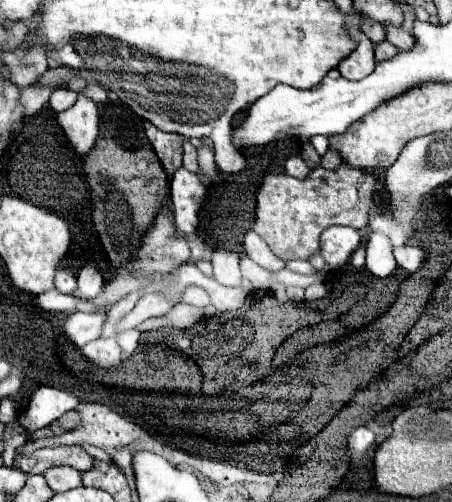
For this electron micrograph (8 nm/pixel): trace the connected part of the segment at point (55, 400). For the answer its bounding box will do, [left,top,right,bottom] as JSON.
[18,385,80,433]

